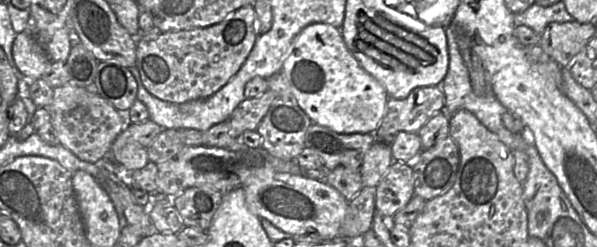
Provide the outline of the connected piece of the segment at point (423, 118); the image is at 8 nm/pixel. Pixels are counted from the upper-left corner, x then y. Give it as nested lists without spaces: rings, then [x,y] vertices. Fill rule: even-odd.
[[[441,86],[415,88],[404,99],[389,98],[384,117],[373,135],[379,142],[390,144],[398,132],[417,133],[434,114],[444,109],[444,103],[445,98]]]

